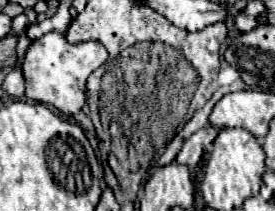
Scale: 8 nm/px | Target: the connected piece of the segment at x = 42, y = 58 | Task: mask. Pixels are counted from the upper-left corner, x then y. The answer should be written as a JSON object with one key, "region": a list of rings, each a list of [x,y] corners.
{"region":[[[47,33],[41,39],[35,39],[25,55],[23,61],[23,77],[25,77],[25,97],[53,105],[65,115],[75,115],[85,105],[85,81],[87,77],[107,61],[107,49],[97,41],[87,41],[79,45],[67,43],[65,35],[61,33]]]}

